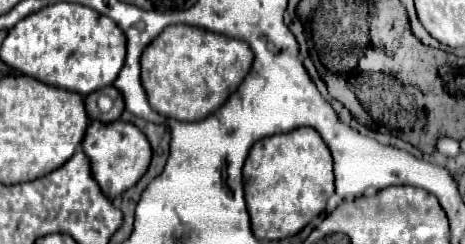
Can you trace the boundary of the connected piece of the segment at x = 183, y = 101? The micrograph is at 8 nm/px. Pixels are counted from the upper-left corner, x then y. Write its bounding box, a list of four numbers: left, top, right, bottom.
[141,26,253,122]

